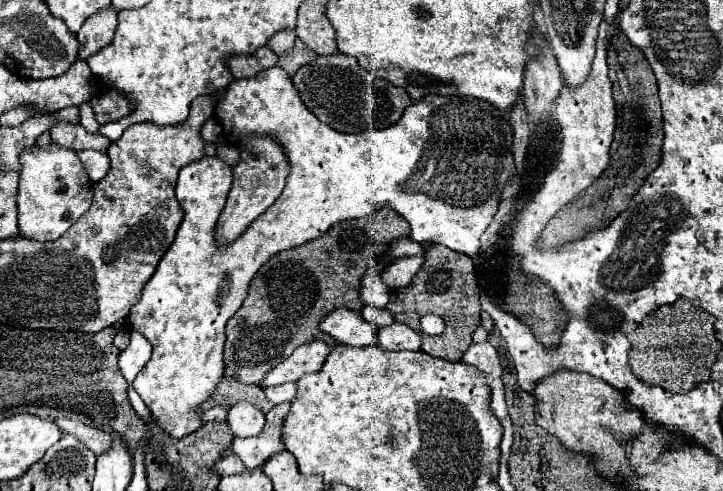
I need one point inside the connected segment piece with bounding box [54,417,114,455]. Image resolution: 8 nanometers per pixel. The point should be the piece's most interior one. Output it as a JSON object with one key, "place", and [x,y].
{"place":[95,439]}

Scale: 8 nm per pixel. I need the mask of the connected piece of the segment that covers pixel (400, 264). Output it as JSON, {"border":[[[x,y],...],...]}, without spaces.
{"border":[[[418,257],[396,259],[392,265],[386,267],[386,271],[382,273],[382,279],[386,279],[386,285],[390,285],[392,289],[398,289],[412,281],[412,277],[420,269],[420,265],[422,265],[422,261],[418,261]]]}

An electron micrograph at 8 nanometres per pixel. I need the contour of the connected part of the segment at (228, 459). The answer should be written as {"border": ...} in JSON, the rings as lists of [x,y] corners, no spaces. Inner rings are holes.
{"border":[[[228,449],[228,451],[222,455],[222,459],[218,461],[216,471],[218,471],[220,475],[234,475],[234,473],[240,473],[240,471],[242,471],[242,463],[240,463],[238,457],[234,457],[232,451]]]}

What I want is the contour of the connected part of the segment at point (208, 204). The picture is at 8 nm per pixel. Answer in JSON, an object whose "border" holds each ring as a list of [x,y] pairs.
{"border":[[[274,65],[250,79],[232,81],[226,97],[218,103],[216,117],[224,121],[226,133],[240,135],[240,141],[250,133],[266,133],[276,137],[276,141],[284,145],[292,171],[278,201],[254,219],[242,237],[234,239],[227,247],[216,247],[216,221],[232,187],[232,167],[220,157],[204,155],[202,159],[180,169],[176,197],[184,210],[184,221],[172,247],[160,259],[154,275],[142,289],[140,301],[128,314],[128,327],[134,327],[134,331],[146,337],[152,345],[152,357],[134,379],[134,389],[158,419],[158,425],[174,437],[184,437],[202,427],[196,407],[204,403],[224,379],[224,325],[246,299],[248,285],[256,271],[272,255],[318,239],[338,221],[360,219],[376,209],[390,207],[410,223],[414,241],[422,243],[424,239],[430,239],[474,257],[480,251],[480,235],[486,231],[498,209],[502,187],[516,171],[510,151],[510,123],[502,117],[502,113],[498,113],[498,109],[494,109],[494,105],[472,97],[426,95],[420,101],[414,101],[398,123],[378,131],[346,135],[318,121],[318,117],[300,101],[290,77]]]}

